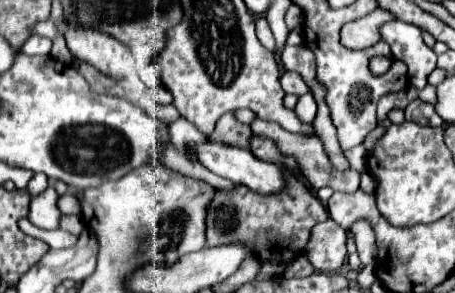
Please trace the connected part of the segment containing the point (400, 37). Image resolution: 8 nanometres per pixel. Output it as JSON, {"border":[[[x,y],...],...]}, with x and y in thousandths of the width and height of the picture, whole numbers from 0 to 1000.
{"border":[[[864,68],[864,75],[846,75],[833,96],[833,116],[837,137],[846,137],[859,157],[864,191],[899,225],[903,287],[916,307],[930,307],[938,294],[938,259],[956,239],[960,191],[947,164],[934,157],[925,130],[925,102],[908,82]]]}

